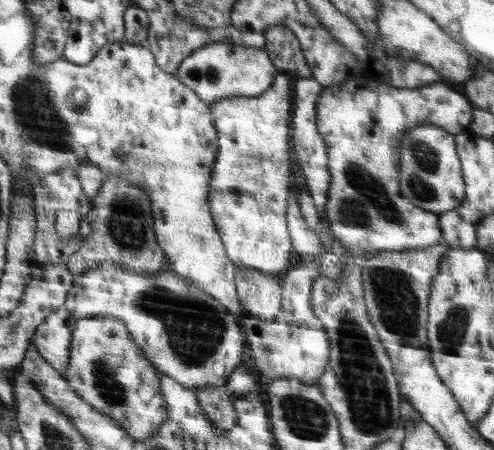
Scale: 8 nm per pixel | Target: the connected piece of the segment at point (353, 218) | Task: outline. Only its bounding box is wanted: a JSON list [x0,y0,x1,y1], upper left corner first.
[321,74,475,259]

